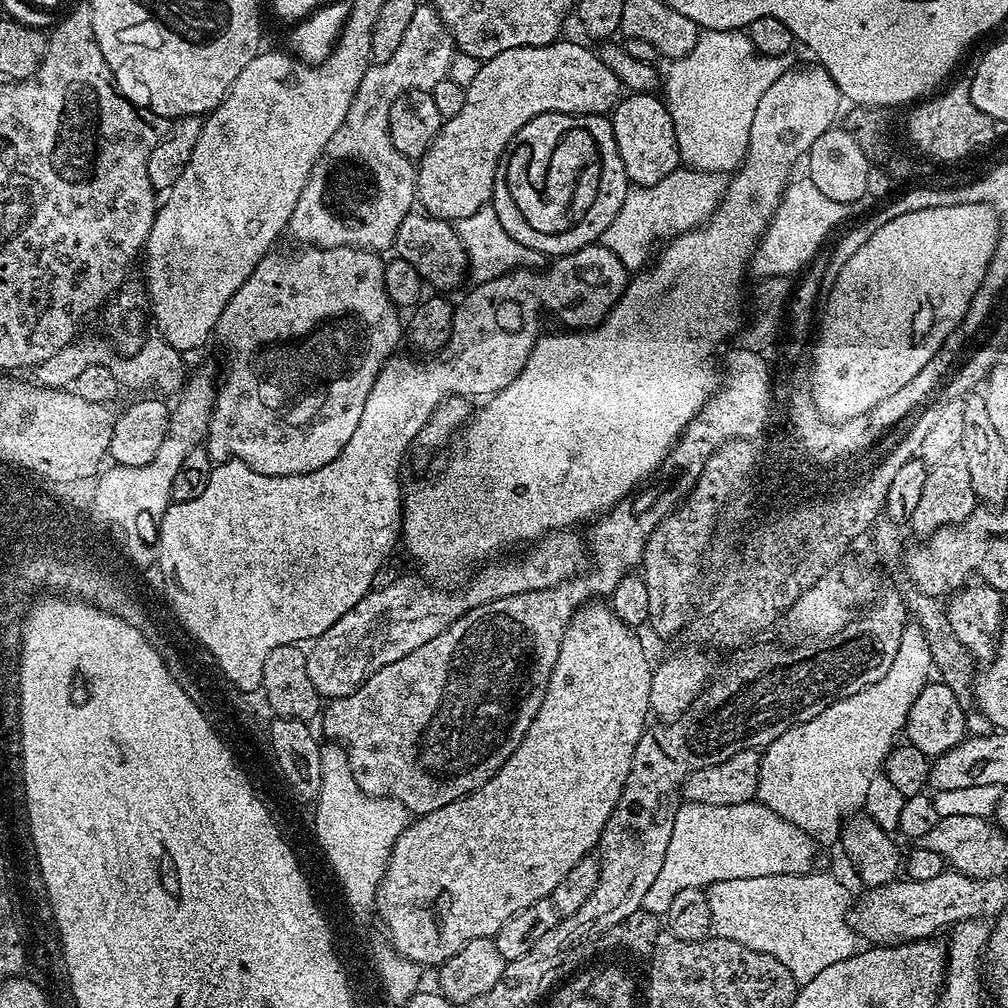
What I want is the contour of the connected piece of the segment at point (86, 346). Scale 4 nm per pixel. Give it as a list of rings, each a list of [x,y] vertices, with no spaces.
[[[153,338],[145,339],[141,343],[137,352],[131,354],[115,354],[114,348],[107,339],[104,340],[84,340],[77,339],[75,342],[67,344],[58,354],[51,358],[46,358],[46,362],[38,362],[30,369],[30,376],[33,381],[47,388],[63,388],[75,385],[78,374],[86,370],[86,366],[95,364],[107,364],[108,369],[118,378],[118,382],[125,389],[128,388],[153,388],[153,393],[164,394],[160,392],[179,393],[184,386],[186,371],[184,372],[185,357],[178,350],[174,350],[165,340]]]

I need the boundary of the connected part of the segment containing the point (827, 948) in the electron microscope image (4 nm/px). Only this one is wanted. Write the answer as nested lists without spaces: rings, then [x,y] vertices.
[[[813,870],[798,875],[722,880],[706,891],[712,932],[778,959],[798,986],[858,951],[858,933],[850,923],[850,892],[832,874]]]

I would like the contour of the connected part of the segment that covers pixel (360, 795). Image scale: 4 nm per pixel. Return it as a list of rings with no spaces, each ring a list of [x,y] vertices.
[[[325,743],[320,749],[320,761],[322,786],[321,798],[317,802],[320,839],[352,901],[364,904],[376,900],[394,842],[408,829],[408,808],[389,796],[367,796],[358,782],[354,782],[348,753],[339,743]]]

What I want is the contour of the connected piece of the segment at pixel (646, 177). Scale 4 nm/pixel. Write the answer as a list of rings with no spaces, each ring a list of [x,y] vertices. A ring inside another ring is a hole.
[[[633,92],[625,95],[610,113],[614,142],[622,158],[629,181],[641,188],[662,182],[666,174],[681,167],[678,142],[674,134],[674,122],[668,113],[668,105],[659,95],[651,92]]]

